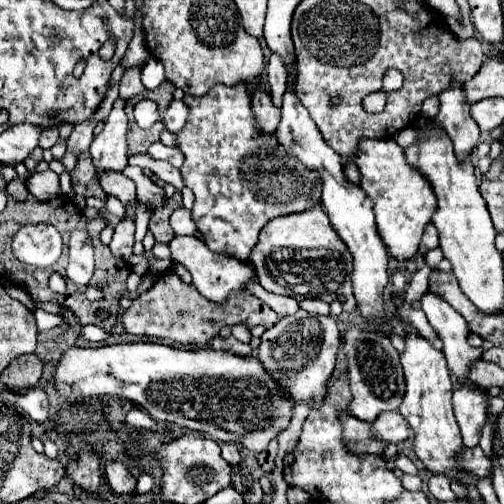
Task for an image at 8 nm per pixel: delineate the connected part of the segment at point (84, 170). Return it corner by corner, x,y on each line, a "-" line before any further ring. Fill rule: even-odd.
83,152
77,160
77,166
71,170
71,184
81,196
97,196
105,198
103,190
97,184
97,174
93,172
93,160
89,152

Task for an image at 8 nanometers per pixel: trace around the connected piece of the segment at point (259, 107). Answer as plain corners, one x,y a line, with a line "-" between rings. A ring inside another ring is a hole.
257,86
257,88
253,90
251,106
253,106
255,124
257,124
259,132
263,132
263,134
273,134
275,128
277,128
277,124
279,124
279,120
281,120
281,110
271,104
271,98
269,98
267,90
263,90
261,86

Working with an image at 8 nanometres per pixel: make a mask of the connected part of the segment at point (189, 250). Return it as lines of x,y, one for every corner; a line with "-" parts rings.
177,236
169,242
169,246
171,246
171,260
185,264
185,268
193,276
195,288
211,302
223,304
227,296
231,296
233,292
243,292
247,288
247,282
257,280
257,276
253,276
253,266
249,262
239,262
237,258
225,256
225,254
215,254
207,248
203,240
195,236

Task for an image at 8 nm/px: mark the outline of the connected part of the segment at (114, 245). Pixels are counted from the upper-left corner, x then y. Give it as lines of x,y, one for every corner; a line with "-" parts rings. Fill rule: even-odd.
123,218
117,226
115,226
115,232
113,232
113,240
109,244
113,256
117,258
123,258
123,260
129,260
129,256
133,254
131,248
133,248
133,234
135,234
135,222
131,218

